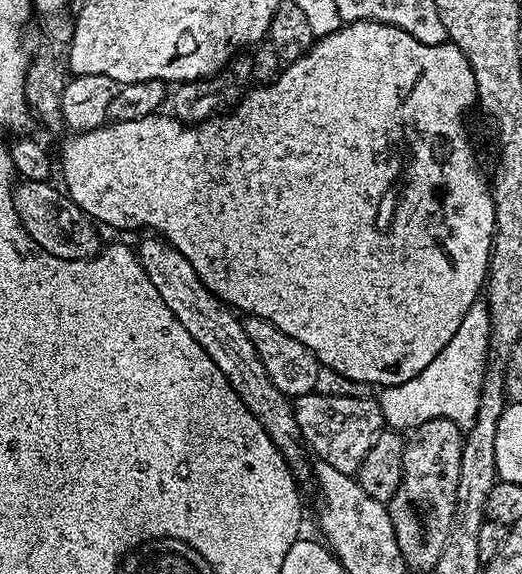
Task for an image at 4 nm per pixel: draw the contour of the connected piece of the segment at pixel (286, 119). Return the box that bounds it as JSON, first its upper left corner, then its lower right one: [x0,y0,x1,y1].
[62,21,494,388]

